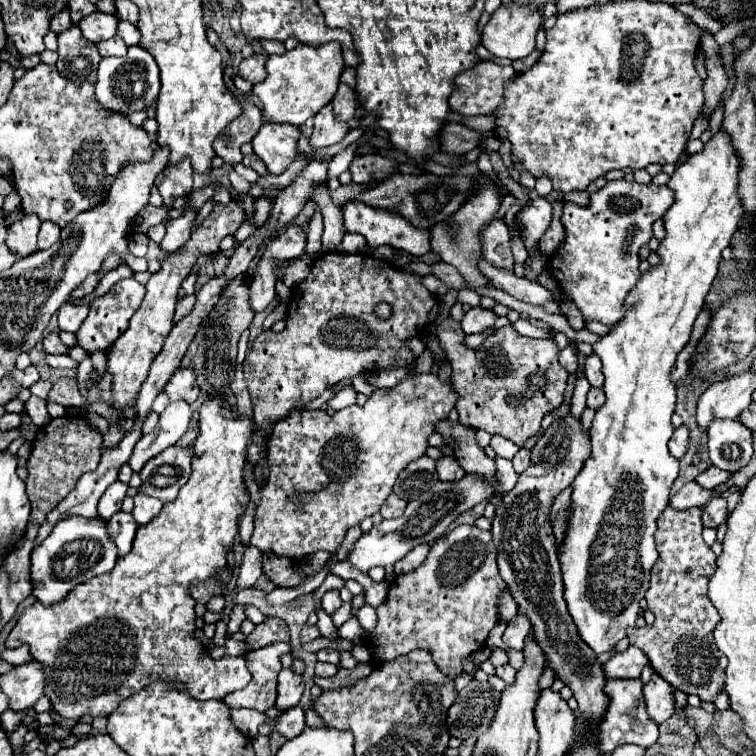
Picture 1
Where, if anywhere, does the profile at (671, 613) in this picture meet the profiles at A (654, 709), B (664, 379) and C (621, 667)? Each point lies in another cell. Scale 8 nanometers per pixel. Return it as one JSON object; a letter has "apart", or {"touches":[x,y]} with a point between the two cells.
{"A":{"touches":[665,679]},"B":{"touches":[656,549]},"C":{"touches":[642,651]}}

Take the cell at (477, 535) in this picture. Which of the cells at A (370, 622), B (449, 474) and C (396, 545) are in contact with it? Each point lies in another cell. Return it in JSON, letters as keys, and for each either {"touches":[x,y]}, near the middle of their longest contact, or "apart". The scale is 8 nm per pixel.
{"A":{"touches":[376,622]},"B":"apart","C":{"touches":[442,536]}}

